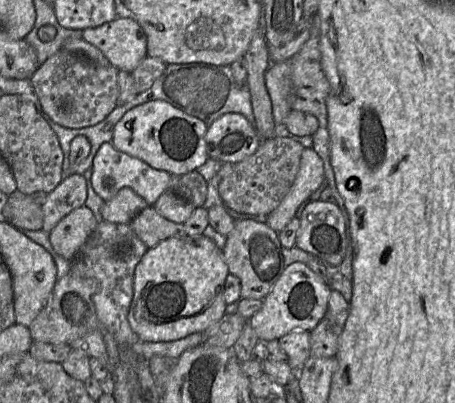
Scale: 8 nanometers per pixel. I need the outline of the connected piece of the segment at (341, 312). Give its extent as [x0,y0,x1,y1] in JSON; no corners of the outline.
[310,290,350,357]

